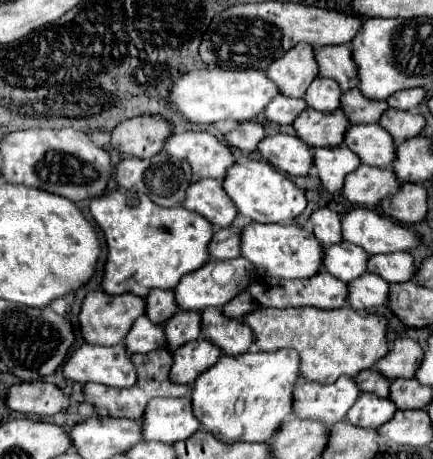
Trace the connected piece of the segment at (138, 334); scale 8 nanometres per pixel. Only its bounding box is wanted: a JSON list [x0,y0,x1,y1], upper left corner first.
[124,317,164,353]

